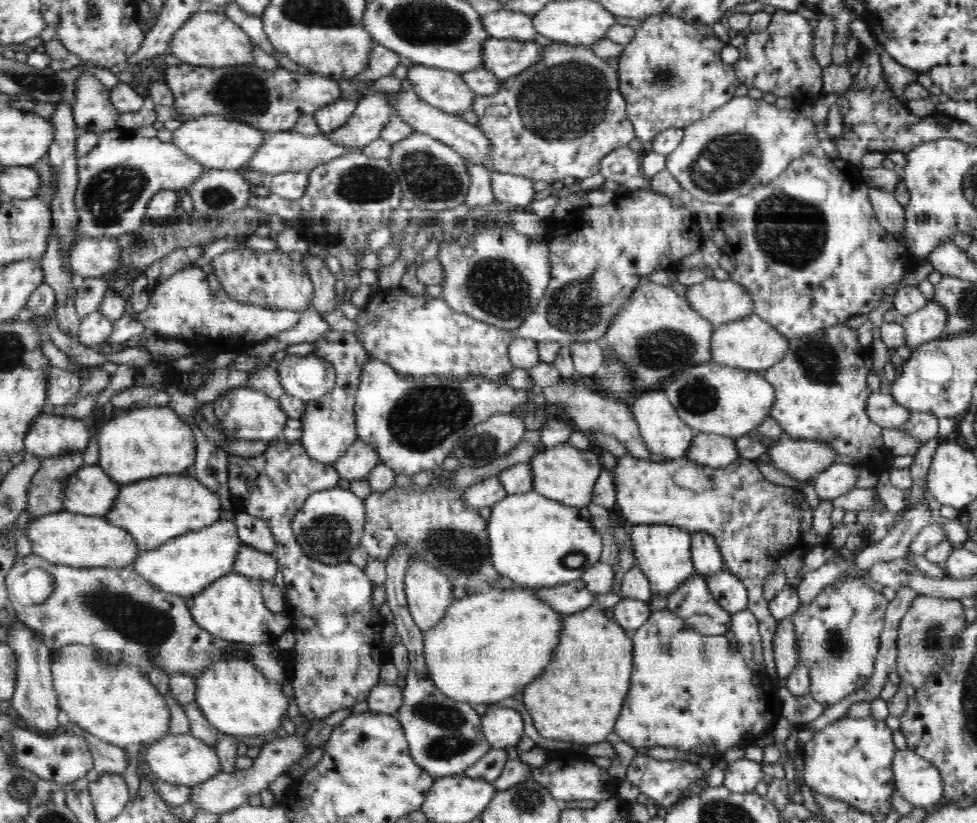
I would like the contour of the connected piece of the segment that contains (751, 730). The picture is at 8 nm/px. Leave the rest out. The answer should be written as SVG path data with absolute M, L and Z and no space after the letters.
M665 608L658 612L651 613L648 620L635 631L631 632L630 637L633 642L633 665L631 687L628 689L627 697L624 699L622 710L616 719L614 730L623 740L630 746L637 748L655 746L673 746L684 752L695 753L705 757L706 759L714 754L724 754L732 746L746 748L755 744L763 735L770 732L776 724L776 720L782 715L782 707L780 706L780 698L778 697L778 688L772 684L770 676L764 676L754 672L748 663L741 660L740 653L736 650L737 643L735 639L726 639L724 635L704 635L698 633L693 628L688 628L679 616L676 616L670 609Z

